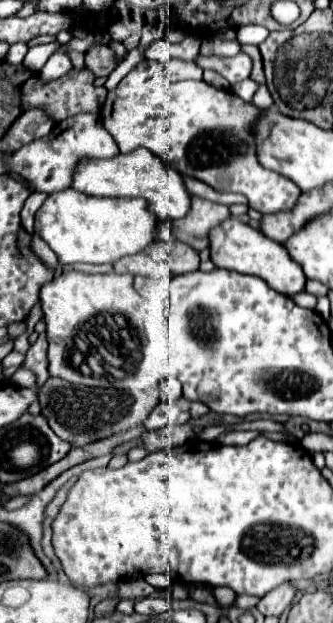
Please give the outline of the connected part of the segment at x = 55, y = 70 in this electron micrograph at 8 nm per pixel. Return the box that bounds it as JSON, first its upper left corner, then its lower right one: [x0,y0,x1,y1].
[40,51,72,81]

